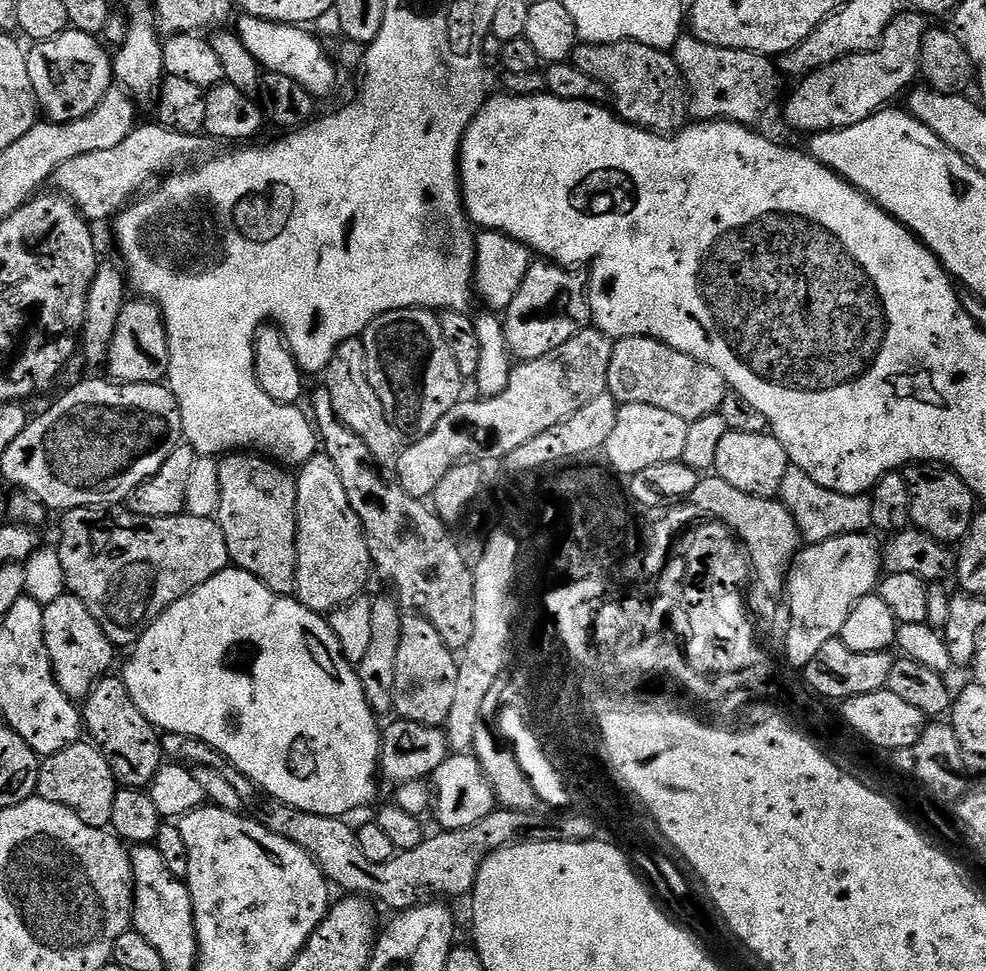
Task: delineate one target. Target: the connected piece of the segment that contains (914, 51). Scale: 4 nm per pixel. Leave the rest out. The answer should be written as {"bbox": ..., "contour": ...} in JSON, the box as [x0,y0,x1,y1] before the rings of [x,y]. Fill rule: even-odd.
{"bbox":[784,11,929,132],"contour":[[[901,11],[890,26],[886,26],[886,34],[874,52],[843,56],[803,77],[784,104],[785,122],[796,132],[833,132],[846,126],[858,126],[858,122],[866,122],[866,118],[889,107],[895,101],[892,99],[900,91],[911,89],[921,75],[922,38],[929,27],[929,21],[919,12]]]}

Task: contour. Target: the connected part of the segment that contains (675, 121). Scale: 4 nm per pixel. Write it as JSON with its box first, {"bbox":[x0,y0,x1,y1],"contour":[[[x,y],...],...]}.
{"bbox":[571,40,689,134],"contour":[[[637,40],[621,44],[577,43],[572,51],[571,64],[582,74],[590,74],[606,86],[614,101],[614,111],[627,124],[637,124],[650,132],[675,134],[689,123],[689,87],[672,54],[665,49],[646,46]]]}

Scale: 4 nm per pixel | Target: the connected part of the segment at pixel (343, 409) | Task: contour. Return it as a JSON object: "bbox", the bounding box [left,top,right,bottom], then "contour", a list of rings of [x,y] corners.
{"bbox":[322,339,398,462],"contour":[[[363,339],[342,342],[342,346],[334,350],[334,358],[330,358],[328,367],[322,373],[322,379],[324,379],[322,386],[330,394],[334,402],[334,414],[338,414],[340,421],[350,426],[350,430],[354,430],[354,434],[358,434],[358,438],[362,438],[362,442],[370,446],[371,452],[377,458],[385,462],[395,461],[398,455],[398,443],[396,444],[398,433],[388,421],[382,402],[378,402],[374,386],[370,386],[368,381],[366,346]]]}

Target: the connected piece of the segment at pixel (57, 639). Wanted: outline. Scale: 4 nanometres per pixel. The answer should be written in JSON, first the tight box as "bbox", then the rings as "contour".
{"bbox":[44,594,114,701],"contour":[[[65,594],[44,605],[44,641],[58,686],[69,700],[83,701],[111,669],[114,645],[77,596]]]}

